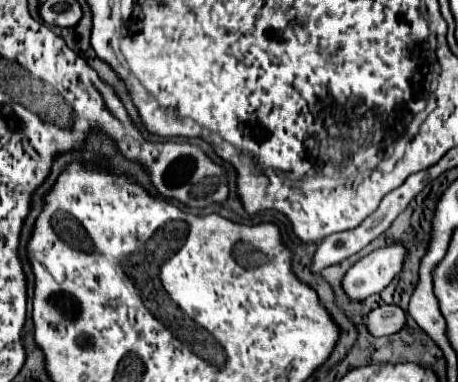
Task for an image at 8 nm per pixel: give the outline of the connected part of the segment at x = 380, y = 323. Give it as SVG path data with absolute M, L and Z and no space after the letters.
M382 305L368 315L368 331L374 337L398 333L406 323L406 311L398 305Z

